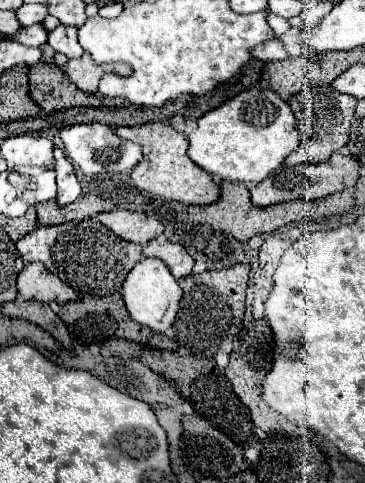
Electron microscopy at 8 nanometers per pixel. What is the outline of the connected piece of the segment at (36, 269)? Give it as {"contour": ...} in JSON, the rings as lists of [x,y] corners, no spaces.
{"contour":[[[28,263],[20,271],[16,287],[20,297],[26,301],[68,303],[78,299],[78,293],[70,285],[62,283],[60,277],[54,277],[52,273],[48,273],[40,263]]]}

